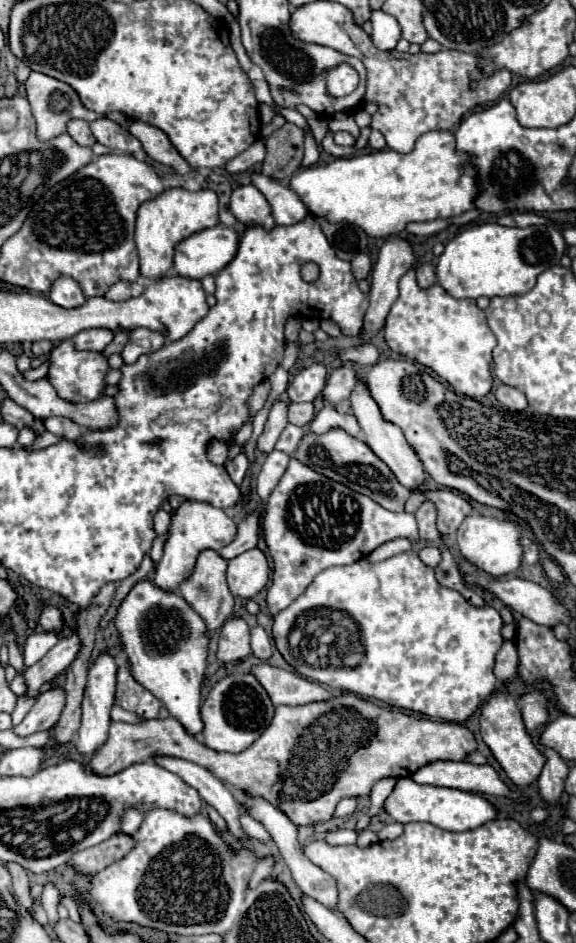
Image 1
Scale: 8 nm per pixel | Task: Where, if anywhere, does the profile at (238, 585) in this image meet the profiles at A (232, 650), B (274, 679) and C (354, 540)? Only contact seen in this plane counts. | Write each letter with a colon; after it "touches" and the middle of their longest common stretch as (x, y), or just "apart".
A: apart
B: apart
C: touches (269, 578)

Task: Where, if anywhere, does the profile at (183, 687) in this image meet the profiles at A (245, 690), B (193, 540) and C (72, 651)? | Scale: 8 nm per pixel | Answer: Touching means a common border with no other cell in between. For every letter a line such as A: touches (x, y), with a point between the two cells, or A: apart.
A: touches (201, 718)
B: touches (161, 588)
C: apart

